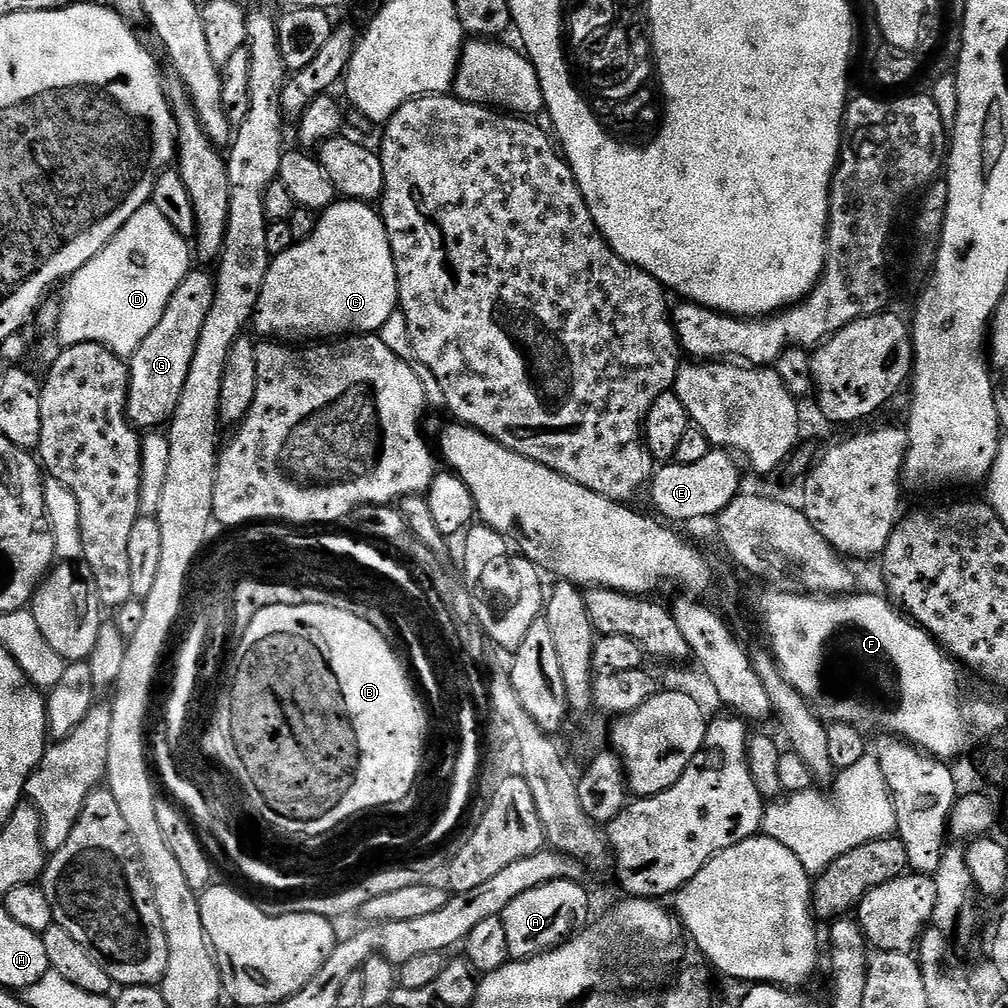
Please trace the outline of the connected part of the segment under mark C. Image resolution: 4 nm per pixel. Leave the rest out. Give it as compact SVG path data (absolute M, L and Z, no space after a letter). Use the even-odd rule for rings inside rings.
M337 199L336 203L319 213L314 234L310 234L308 240L297 240L290 246L290 250L271 257L266 282L262 282L262 294L258 298L254 317L254 328L257 328L264 338L288 338L284 336L290 335L291 332L296 336L316 336L312 338L347 338L353 334L376 334L384 327L386 318L390 318L390 314L394 314L398 310L400 291L398 290L396 262L390 246L388 231L384 225L384 217L377 209L375 212L372 208L375 207L371 203L362 200Z

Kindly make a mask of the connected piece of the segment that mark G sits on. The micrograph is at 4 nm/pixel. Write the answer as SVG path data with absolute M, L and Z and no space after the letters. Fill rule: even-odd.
M189 271L178 290L174 290L158 326L146 334L142 346L130 358L128 418L137 429L156 430L159 424L167 425L178 406L178 398L182 398L182 386L186 386L186 374L190 374L190 364L194 362L198 340L216 294L216 276L196 271Z

